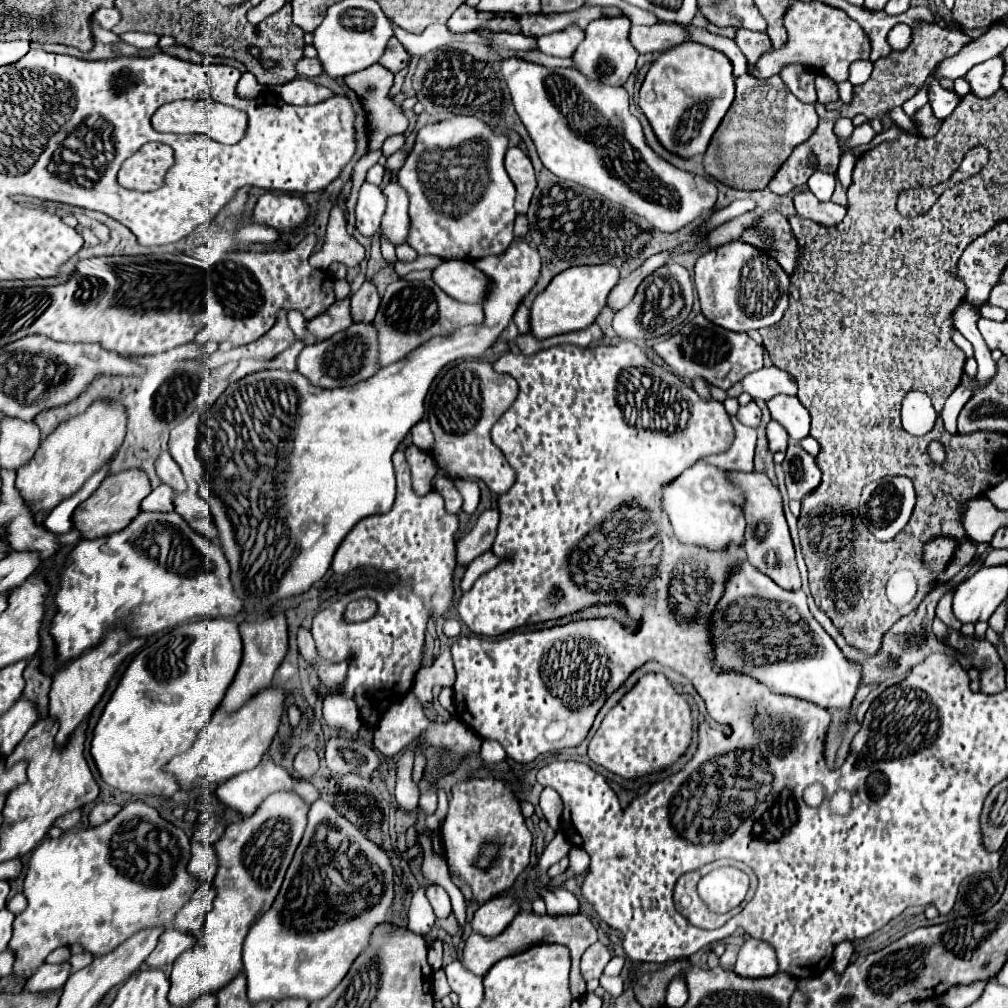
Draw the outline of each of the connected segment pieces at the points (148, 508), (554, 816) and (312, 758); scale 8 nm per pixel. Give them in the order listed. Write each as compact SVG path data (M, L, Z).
M160 484L156 490L152 490L146 496L146 500L142 500L142 508L144 512L172 512L174 510L172 496L174 496L174 490L166 484Z
M544 788L539 797L539 806L544 818L550 822L550 826L558 826L560 816L562 816L562 800L558 792L552 788Z
M302 748L294 758L294 770L304 780L314 776L314 772L318 770L318 764L320 764L320 760L318 760L318 756L316 756L316 752L312 748Z

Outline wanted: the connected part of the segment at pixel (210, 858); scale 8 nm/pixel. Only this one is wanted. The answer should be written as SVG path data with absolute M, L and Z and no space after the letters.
M192 842L192 858L188 862L188 872L194 876L194 882L196 884L212 882L216 876L214 866L218 866L218 858L216 858L214 848L210 844Z

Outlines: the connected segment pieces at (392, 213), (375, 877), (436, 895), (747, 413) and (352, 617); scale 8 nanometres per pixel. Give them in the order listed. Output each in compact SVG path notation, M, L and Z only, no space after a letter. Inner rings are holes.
M390 180L382 192L384 192L388 204L386 204L386 214L382 218L380 232L386 238L390 238L394 244L404 244L408 230L410 230L408 194L396 180Z
M318 798L308 812L304 838L286 872L284 884L272 908L250 928L244 940L242 962L248 978L250 1002L306 998L320 1000L330 994L348 974L352 962L370 944L374 928L386 922L388 908L394 900L394 870L384 848L376 846L352 822L340 816L328 802Z
M428 886L426 888L426 898L430 900L436 918L448 918L452 914L450 896L446 894L446 890L442 886Z
M750 402L748 406L742 406L736 414L736 418L746 424L746 426L752 426L752 428L758 428L760 424L760 408L756 406L756 402Z
M360 598L360 600L352 600L346 606L344 612L344 620L346 622L360 622L360 620L368 620L370 616L374 616L376 612L376 602L372 598Z

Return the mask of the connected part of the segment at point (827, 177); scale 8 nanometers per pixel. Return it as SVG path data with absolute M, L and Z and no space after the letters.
M820 170L814 172L808 180L808 188L818 200L830 200L834 186L836 186L836 176L828 172L820 172Z

